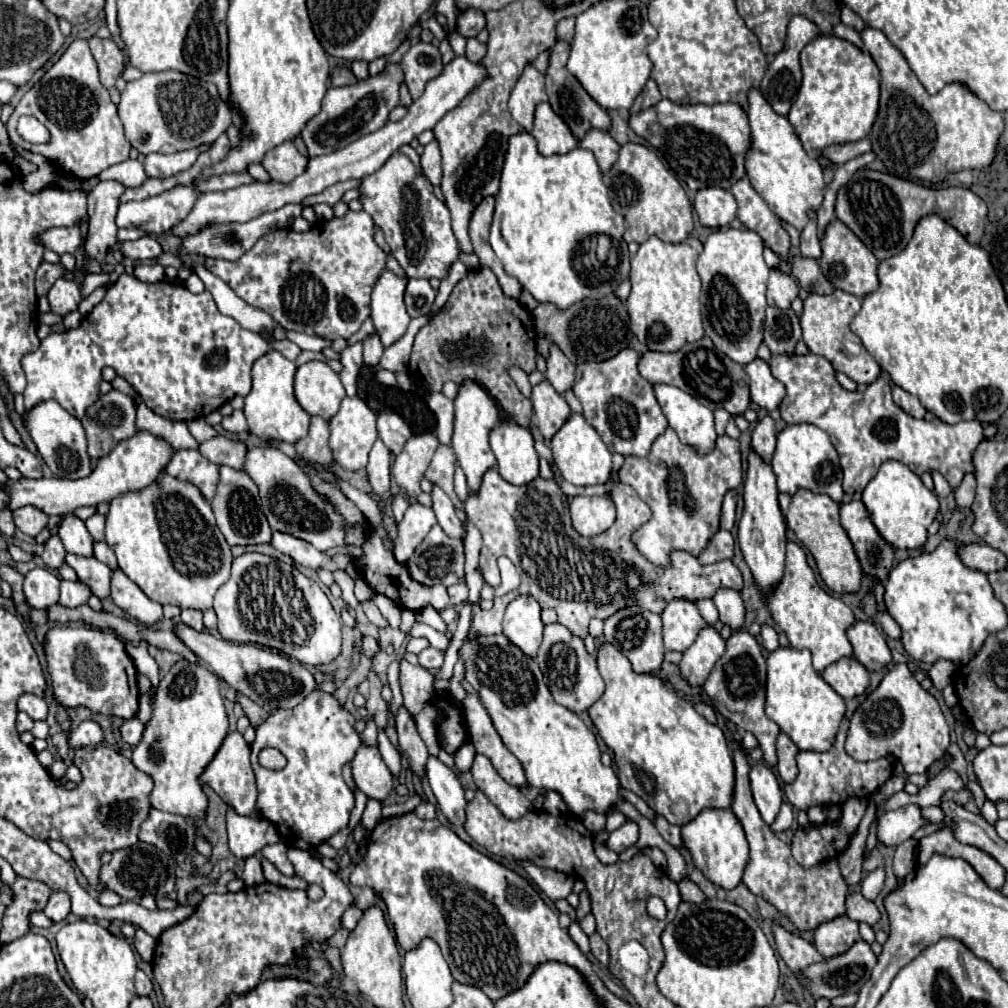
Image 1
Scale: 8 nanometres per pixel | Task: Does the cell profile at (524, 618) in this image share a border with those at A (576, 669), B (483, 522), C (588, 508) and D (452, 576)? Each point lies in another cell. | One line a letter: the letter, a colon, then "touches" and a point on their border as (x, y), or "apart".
A: touches (541, 641)
B: touches (514, 598)
C: apart
D: apart

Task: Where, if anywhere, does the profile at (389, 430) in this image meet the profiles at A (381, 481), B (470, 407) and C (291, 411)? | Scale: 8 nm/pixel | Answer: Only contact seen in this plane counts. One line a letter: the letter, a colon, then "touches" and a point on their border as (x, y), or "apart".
A: touches (386, 446)
B: apart
C: apart

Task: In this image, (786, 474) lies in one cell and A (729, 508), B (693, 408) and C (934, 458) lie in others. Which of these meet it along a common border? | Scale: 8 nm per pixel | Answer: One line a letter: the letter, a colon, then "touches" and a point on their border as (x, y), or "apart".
A: apart
B: apart
C: touches (831, 443)

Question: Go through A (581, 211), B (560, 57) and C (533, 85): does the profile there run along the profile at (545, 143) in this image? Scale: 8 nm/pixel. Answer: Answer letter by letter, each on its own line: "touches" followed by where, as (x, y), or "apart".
A: touches (549, 155)
B: touches (563, 121)
C: touches (534, 114)

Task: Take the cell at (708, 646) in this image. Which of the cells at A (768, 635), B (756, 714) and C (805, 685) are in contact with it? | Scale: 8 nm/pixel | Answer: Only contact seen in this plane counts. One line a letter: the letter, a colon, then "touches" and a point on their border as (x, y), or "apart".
A: apart
B: touches (715, 663)
C: apart

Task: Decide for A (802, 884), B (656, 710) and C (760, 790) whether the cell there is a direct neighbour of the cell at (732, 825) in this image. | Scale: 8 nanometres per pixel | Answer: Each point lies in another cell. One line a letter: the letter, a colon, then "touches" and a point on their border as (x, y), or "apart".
A: touches (745, 839)
B: touches (701, 811)
C: apart

